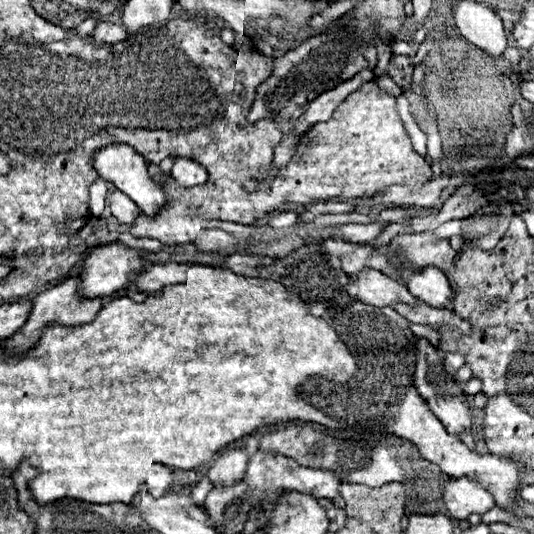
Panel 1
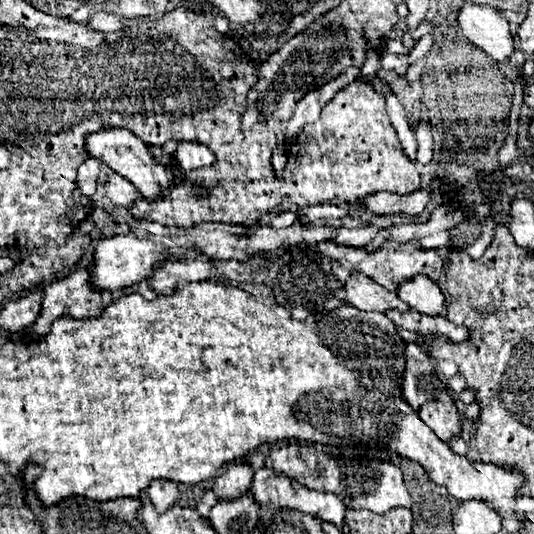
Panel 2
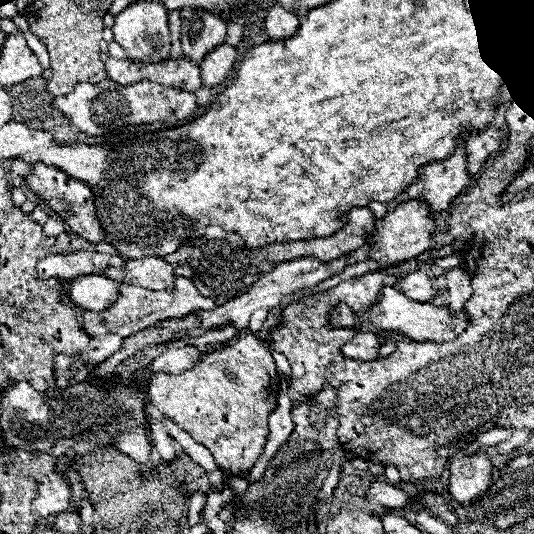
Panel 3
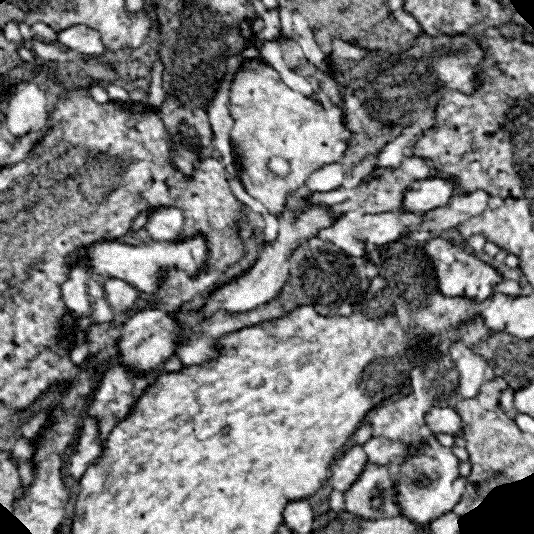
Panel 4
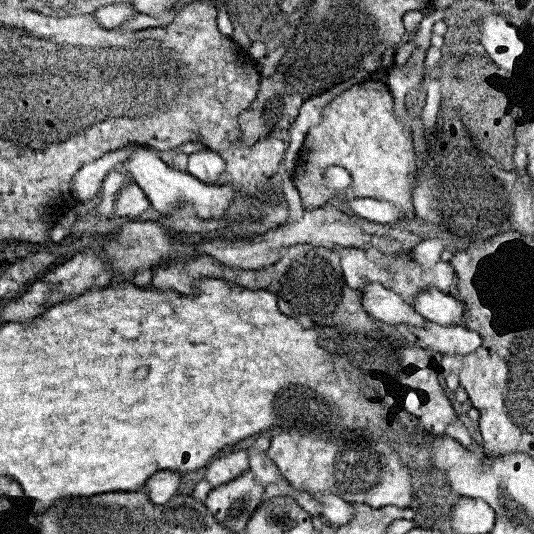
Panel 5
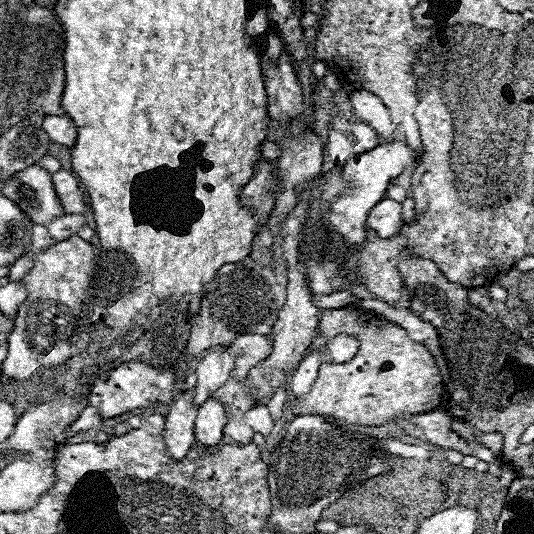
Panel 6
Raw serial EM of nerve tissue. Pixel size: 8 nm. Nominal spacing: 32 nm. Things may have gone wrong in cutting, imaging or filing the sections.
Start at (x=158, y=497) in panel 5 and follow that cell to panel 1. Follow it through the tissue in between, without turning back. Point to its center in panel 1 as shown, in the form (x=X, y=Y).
(x=157, y=477)

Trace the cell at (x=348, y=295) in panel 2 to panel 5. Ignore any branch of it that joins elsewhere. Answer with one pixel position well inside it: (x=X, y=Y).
(x=385, y=305)

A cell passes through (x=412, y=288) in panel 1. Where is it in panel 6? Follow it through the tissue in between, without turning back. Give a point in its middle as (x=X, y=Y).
(x=208, y=427)

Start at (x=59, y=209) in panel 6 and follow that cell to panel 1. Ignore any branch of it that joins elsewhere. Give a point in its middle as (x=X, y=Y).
(x=228, y=509)

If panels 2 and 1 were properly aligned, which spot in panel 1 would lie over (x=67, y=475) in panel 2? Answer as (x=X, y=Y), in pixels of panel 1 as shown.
(x=61, y=478)

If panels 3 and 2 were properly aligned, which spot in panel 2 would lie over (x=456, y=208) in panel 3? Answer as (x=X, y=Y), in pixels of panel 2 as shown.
(x=71, y=262)

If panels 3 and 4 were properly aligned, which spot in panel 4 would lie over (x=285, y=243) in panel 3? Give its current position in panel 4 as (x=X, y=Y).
(x=270, y=318)

